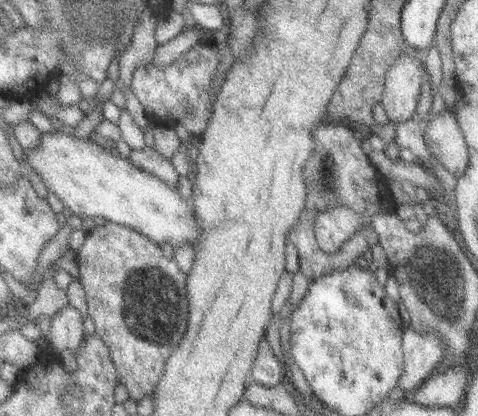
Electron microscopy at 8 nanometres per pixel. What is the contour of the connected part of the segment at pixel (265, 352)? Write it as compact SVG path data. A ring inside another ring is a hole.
M264 337L259 341L249 374L249 381L258 386L271 387L281 384L284 366L273 355L273 351Z

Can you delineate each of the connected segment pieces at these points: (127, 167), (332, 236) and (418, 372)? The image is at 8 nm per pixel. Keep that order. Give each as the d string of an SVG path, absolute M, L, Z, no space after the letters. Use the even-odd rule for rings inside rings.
M62 129L41 134L33 148L22 151L26 173L30 170L37 173L46 192L59 198L70 216L81 220L99 216L112 224L133 229L159 246L169 243L174 248L190 242L194 247L198 239L198 226L190 211L190 203L184 203L176 188L169 189L157 177L143 173L110 147L100 147L88 138L73 136Z
M336 206L314 216L314 239L320 254L334 253L359 228L360 218L351 208Z
M402 329L400 340L402 350L402 372L397 378L401 391L418 389L427 381L431 372L441 360L442 342L434 332L422 334Z

